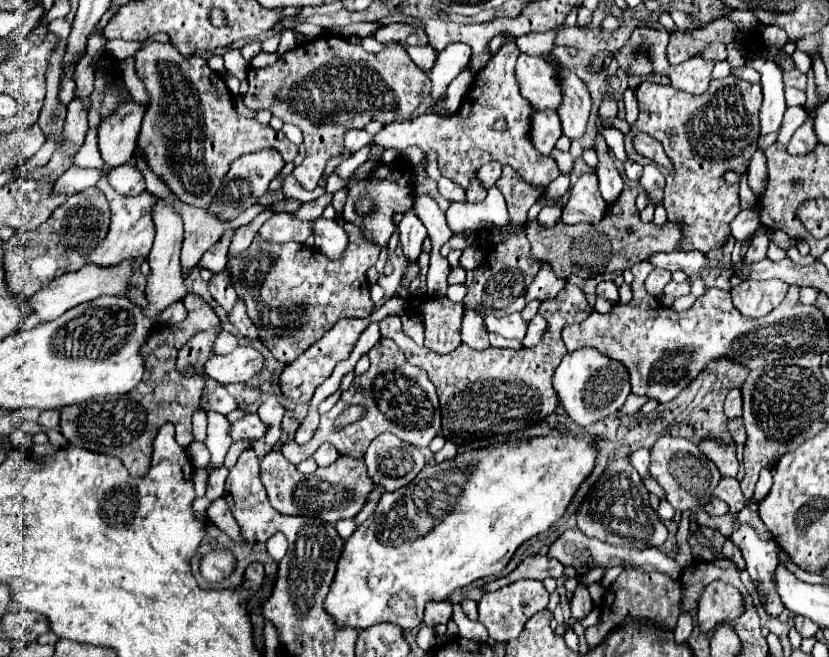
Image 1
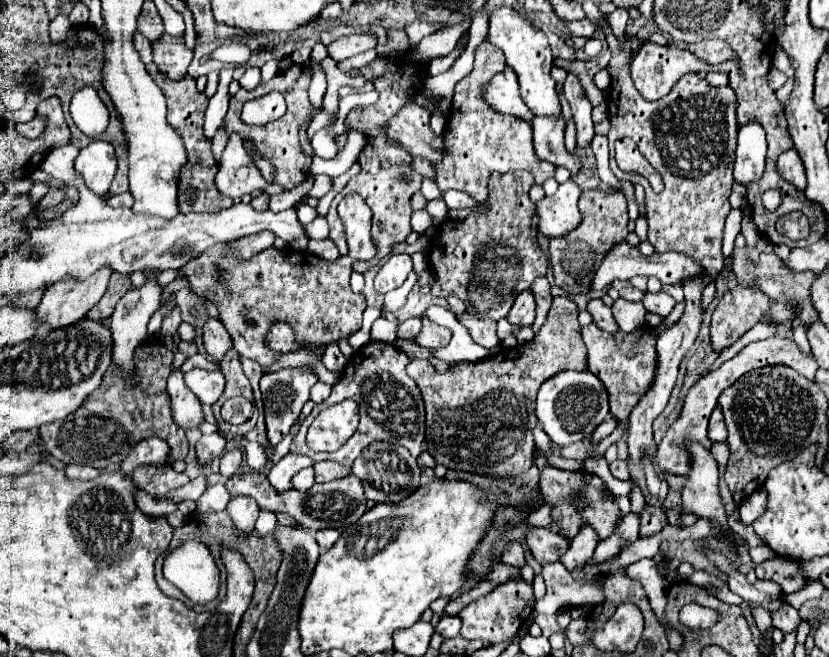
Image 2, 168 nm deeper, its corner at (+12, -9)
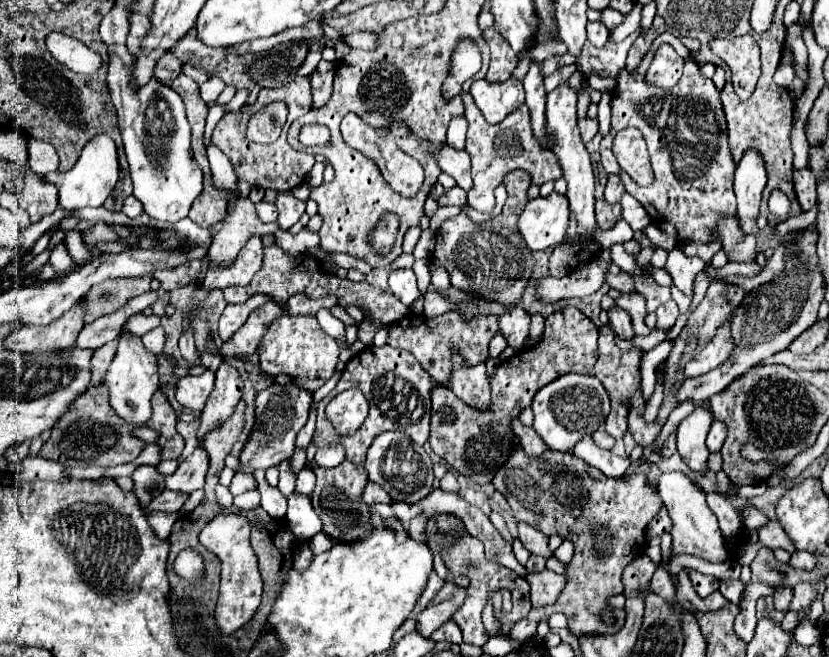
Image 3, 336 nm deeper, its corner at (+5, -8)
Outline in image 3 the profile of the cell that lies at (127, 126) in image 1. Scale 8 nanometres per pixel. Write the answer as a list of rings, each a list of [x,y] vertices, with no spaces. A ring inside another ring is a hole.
[[[107,134],[95,136],[81,152],[77,164],[69,172],[54,171],[45,176],[59,188],[59,206],[67,210],[79,210],[85,206],[103,206],[105,198],[111,194],[119,180],[119,162],[115,142]]]

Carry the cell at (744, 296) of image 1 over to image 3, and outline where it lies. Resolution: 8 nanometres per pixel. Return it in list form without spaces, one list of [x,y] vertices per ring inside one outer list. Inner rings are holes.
[[[729,320],[717,330],[717,334],[711,338],[711,342],[693,358],[685,364],[685,378],[695,378],[701,374],[707,374],[709,370],[717,368],[731,356],[733,352],[733,338],[731,338],[731,328]]]

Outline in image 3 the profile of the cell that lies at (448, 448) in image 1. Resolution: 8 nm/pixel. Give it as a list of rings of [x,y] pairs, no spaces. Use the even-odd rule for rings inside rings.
[[[447,471],[439,481],[439,488],[443,491],[459,493],[459,483],[451,471]]]

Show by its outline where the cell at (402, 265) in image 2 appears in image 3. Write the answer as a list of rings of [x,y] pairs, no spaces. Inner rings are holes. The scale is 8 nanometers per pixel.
[[[395,270],[395,272],[391,272],[389,288],[407,308],[411,308],[423,296],[423,292],[417,286],[417,278],[415,278],[413,270]]]

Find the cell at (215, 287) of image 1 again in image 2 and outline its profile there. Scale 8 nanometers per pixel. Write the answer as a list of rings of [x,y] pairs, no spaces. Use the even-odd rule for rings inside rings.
[[[208,317],[208,321],[204,323],[204,347],[216,359],[222,359],[224,353],[232,347],[232,339],[228,337],[228,331],[224,329],[222,321]]]

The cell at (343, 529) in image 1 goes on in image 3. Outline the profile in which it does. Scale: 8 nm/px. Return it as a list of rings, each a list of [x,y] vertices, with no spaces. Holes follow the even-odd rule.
[[[323,532],[315,534],[311,540],[309,540],[309,546],[311,546],[311,552],[317,556],[317,554],[323,554],[325,550],[329,550],[333,546],[331,538],[327,538]]]

